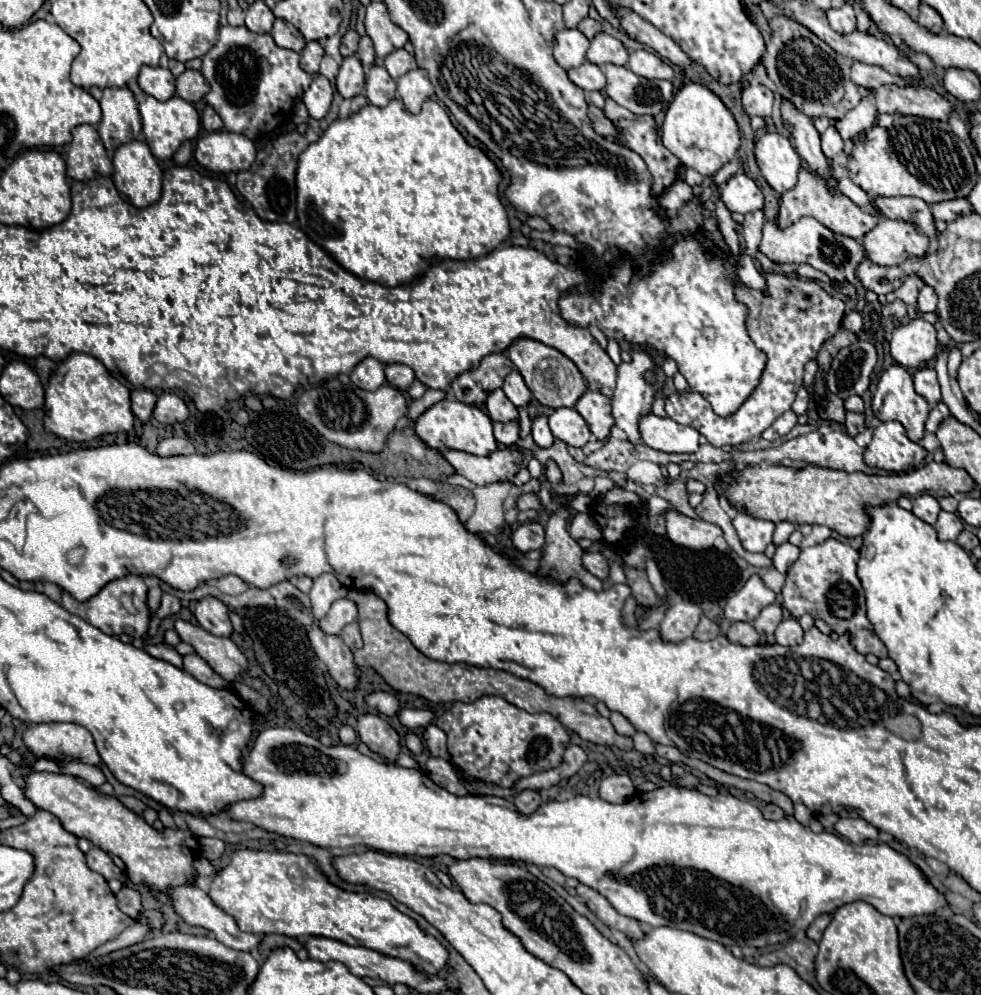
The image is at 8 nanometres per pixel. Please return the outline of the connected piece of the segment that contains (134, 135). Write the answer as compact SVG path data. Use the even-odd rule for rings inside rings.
M104 88L100 106L102 120L98 124L98 134L108 152L140 138L142 120L134 94L128 88Z

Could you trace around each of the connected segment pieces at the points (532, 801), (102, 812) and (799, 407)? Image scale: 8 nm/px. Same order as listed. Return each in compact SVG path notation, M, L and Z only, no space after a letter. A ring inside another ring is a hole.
M522 790L518 796L514 796L514 804L518 812L534 812L540 806L540 794L536 790Z
M32 772L26 776L26 798L30 798L36 808L44 808L60 818L68 832L78 838L88 838L92 844L100 846L106 852L120 856L126 862L128 878L134 884L148 884L154 890L166 894L168 886L180 886L192 882L192 858L198 854L198 840L190 830L172 830L164 832L154 830L140 816L130 812L114 796L104 796L94 788L88 788L74 780L68 774L50 774L50 772Z
M802 384L800 390L798 390L798 394L796 394L796 400L794 400L794 404L792 404L792 410L794 410L796 414L804 414L806 408L808 408L808 388Z

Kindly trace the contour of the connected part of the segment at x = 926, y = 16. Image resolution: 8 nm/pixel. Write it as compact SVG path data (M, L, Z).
M920 2L920 14L918 14L916 22L934 34L938 34L944 26L944 22L940 20L940 14L934 8L928 8L928 4L924 4L924 2Z

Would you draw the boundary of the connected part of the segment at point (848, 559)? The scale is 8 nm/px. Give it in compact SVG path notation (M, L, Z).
M834 538L812 548L802 548L800 558L786 574L782 604L794 618L810 614L814 618L822 618L836 634L850 634L850 644L860 654L874 654L878 658L886 658L886 646L880 642L880 638L872 630L870 620L866 618L864 590L856 576L856 562L858 552L850 544Z

